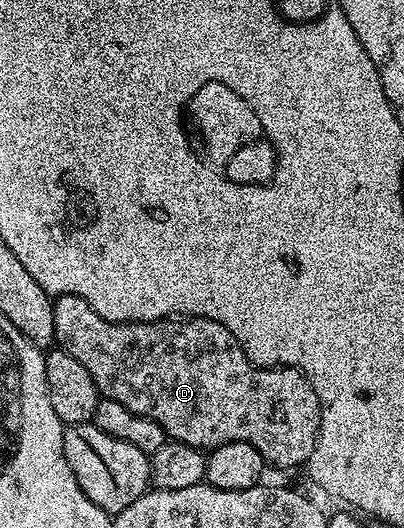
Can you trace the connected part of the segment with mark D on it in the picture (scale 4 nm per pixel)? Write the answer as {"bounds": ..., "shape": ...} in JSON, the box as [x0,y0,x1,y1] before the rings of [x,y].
{"bounds":[53,294,321,467],"shape":[[[58,294],[53,298],[53,315],[55,316],[55,332],[53,333],[56,345],[65,350],[87,372],[91,372],[91,380],[95,380],[97,393],[100,397],[119,400],[123,408],[135,412],[139,416],[145,416],[155,420],[159,428],[163,428],[166,439],[182,442],[188,446],[196,446],[202,452],[208,452],[215,446],[222,446],[228,442],[246,442],[251,444],[263,456],[263,460],[270,467],[273,466],[301,466],[304,467],[309,461],[311,452],[315,452],[317,443],[317,433],[321,427],[321,405],[319,396],[315,396],[315,388],[307,380],[307,376],[302,370],[297,370],[293,366],[255,366],[253,361],[245,355],[240,342],[223,324],[219,324],[210,318],[193,318],[192,320],[158,320],[156,322],[108,322],[103,316],[99,316],[79,296],[70,294]]]}

